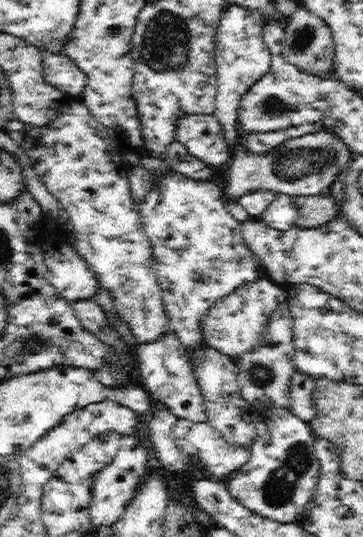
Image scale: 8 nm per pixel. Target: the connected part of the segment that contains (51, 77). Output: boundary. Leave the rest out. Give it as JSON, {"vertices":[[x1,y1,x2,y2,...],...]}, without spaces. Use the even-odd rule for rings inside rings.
{"vertices":[[64,53,46,54,42,67,45,80,63,94,78,98,86,85,86,74]]}

